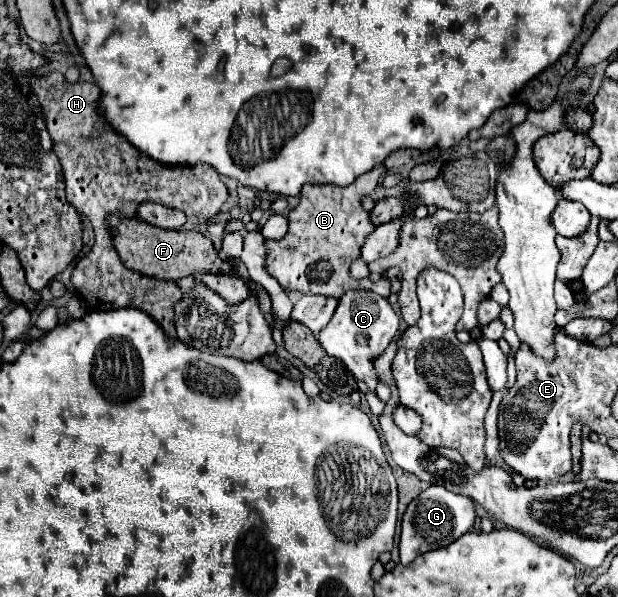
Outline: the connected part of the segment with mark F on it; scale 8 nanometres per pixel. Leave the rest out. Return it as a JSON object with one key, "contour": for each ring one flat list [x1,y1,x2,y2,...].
{"contour":[[111,217,109,227,115,237,115,249,119,251,121,261,135,269,137,273,155,277,155,279,171,279,177,281,187,275,205,275,205,273,235,273,233,265,219,257,219,253,213,247,213,241,197,231,165,231,159,227,153,227,141,219,123,219,123,217]]}

